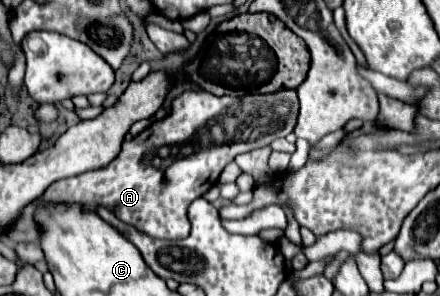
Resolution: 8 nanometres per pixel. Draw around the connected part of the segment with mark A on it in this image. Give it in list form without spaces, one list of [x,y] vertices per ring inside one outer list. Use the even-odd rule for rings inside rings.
[[[202,88],[186,90],[172,100],[172,112],[164,120],[152,122],[150,128],[142,130],[132,140],[126,140],[122,144],[120,154],[108,166],[50,184],[48,190],[42,194],[42,200],[80,202],[90,210],[96,210],[96,206],[102,204],[108,210],[112,210],[116,218],[138,228],[138,232],[146,232],[152,238],[160,240],[182,238],[190,234],[190,220],[186,216],[190,202],[206,194],[218,182],[218,176],[224,170],[224,166],[232,162],[238,154],[268,146],[276,138],[288,136],[296,126],[296,118],[298,118],[296,90],[278,90],[272,94],[246,94],[244,98],[216,96]]]

